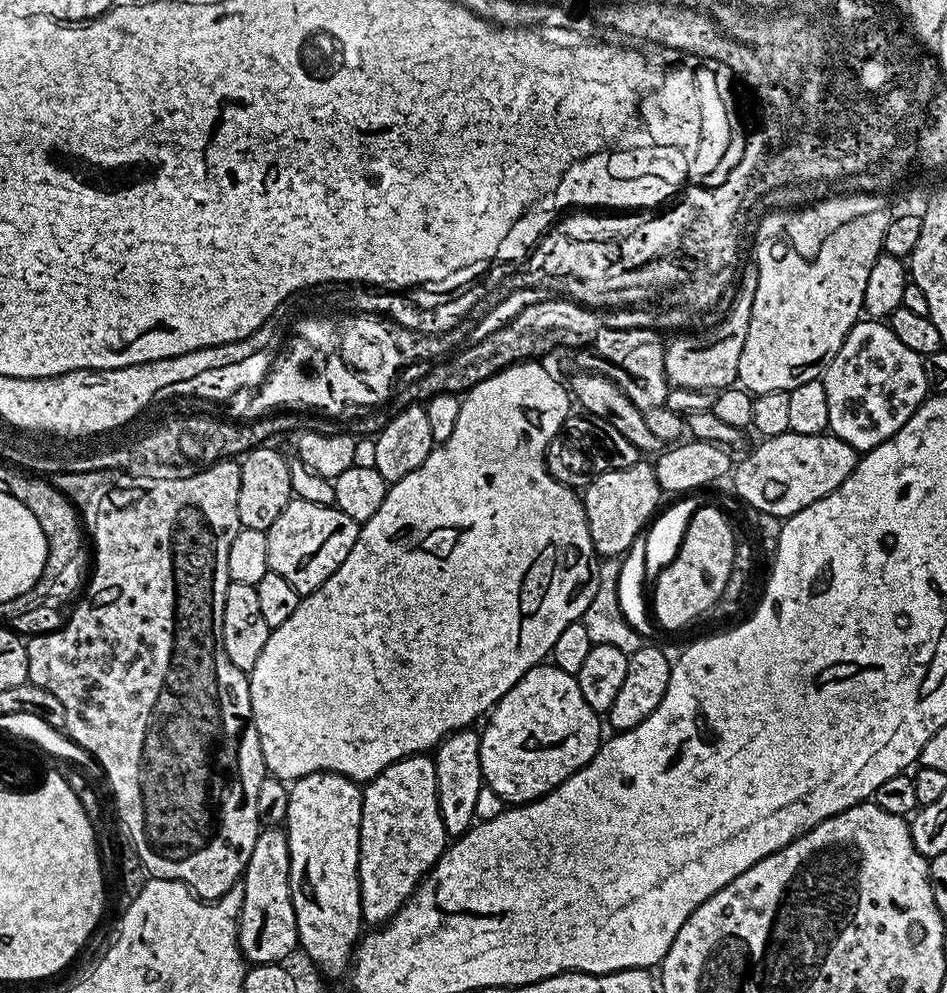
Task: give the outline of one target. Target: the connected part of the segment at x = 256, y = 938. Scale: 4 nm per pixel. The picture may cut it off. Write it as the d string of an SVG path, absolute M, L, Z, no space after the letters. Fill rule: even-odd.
M261 827L258 838L254 842L254 851L250 854L250 862L246 862L246 870L242 877L242 910L236 922L236 937L240 943L240 954L249 965L279 964L287 961L292 951L297 951L300 939L294 914L294 902L290 898L290 842L287 831L283 827Z

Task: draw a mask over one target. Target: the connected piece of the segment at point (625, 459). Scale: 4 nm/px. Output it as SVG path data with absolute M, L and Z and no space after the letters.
M569 415L558 434L554 434L554 438L548 444L548 473L555 480L567 484L569 488L580 490L604 472L626 470L641 463L642 453L634 446L634 442L629 442L619 430L614 430L610 422L597 416L579 415Z

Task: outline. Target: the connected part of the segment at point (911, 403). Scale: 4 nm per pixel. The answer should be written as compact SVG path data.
M861 318L846 334L838 354L829 362L823 374L826 386L826 402L830 409L828 432L849 444L858 454L872 449L892 438L902 426L920 409L929 395L924 361L914 350L909 350L903 342L898 342L898 334L887 323L876 318Z

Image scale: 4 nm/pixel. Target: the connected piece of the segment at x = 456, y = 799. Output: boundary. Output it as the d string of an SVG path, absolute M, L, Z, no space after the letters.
M467 727L450 733L435 749L434 759L438 782L438 810L442 814L445 833L452 838L463 836L476 820L474 806L478 799L478 790L485 787L480 761L480 732Z

